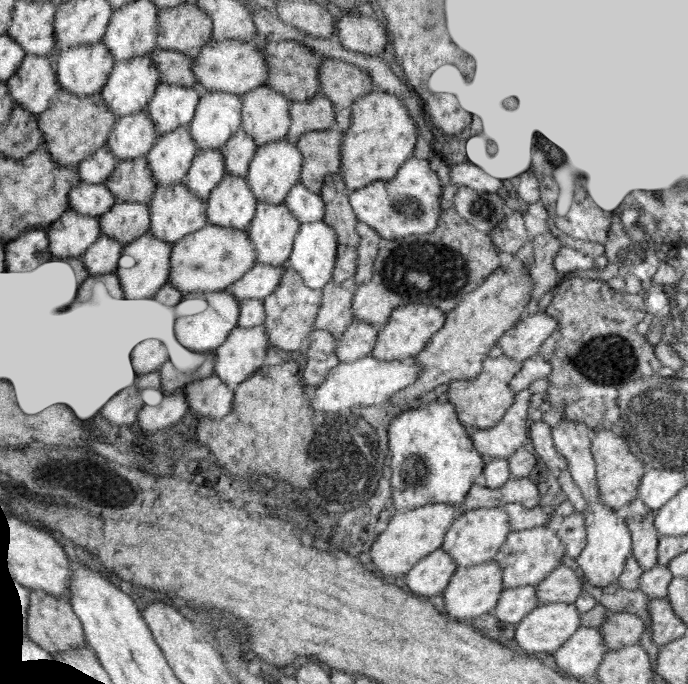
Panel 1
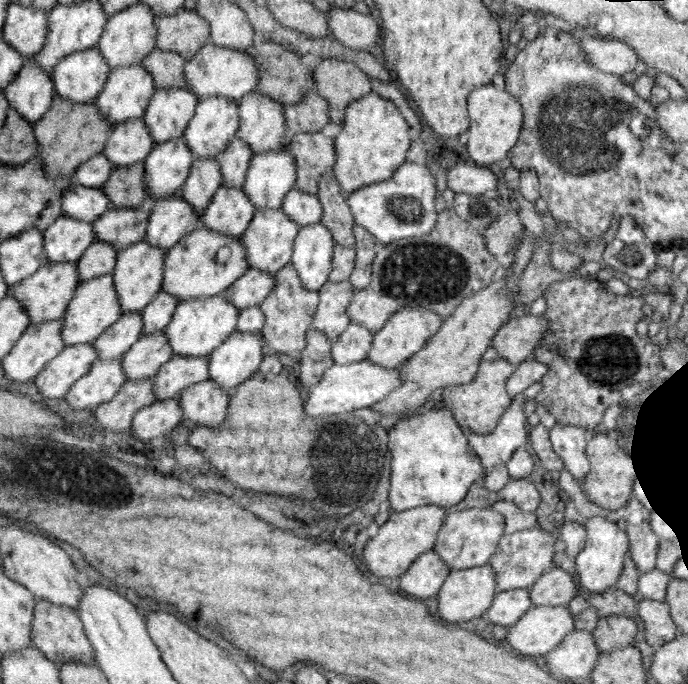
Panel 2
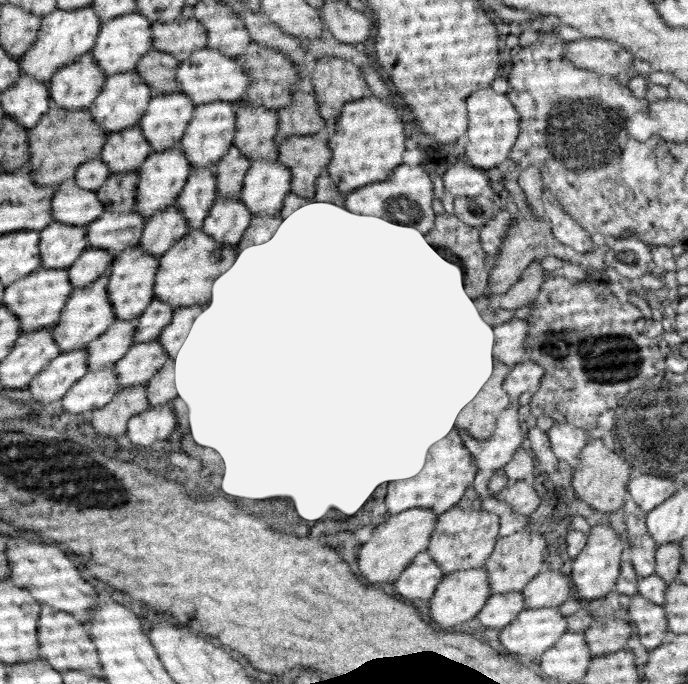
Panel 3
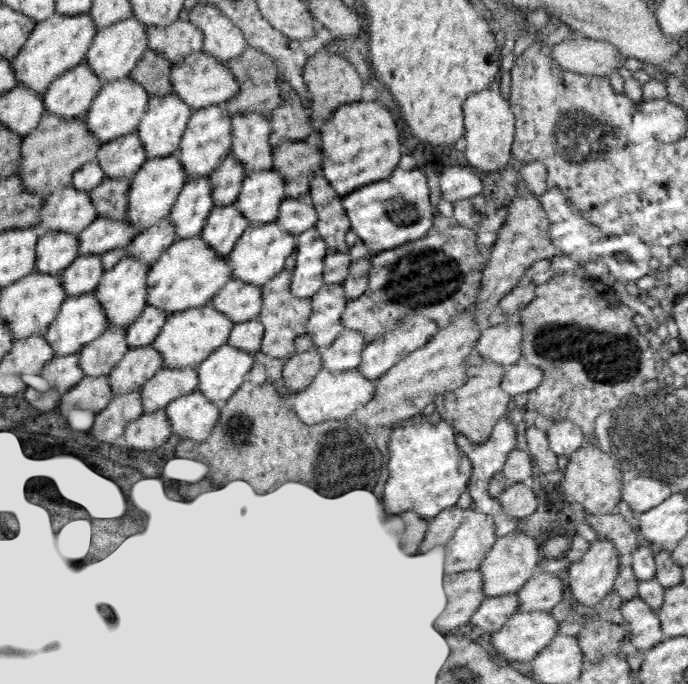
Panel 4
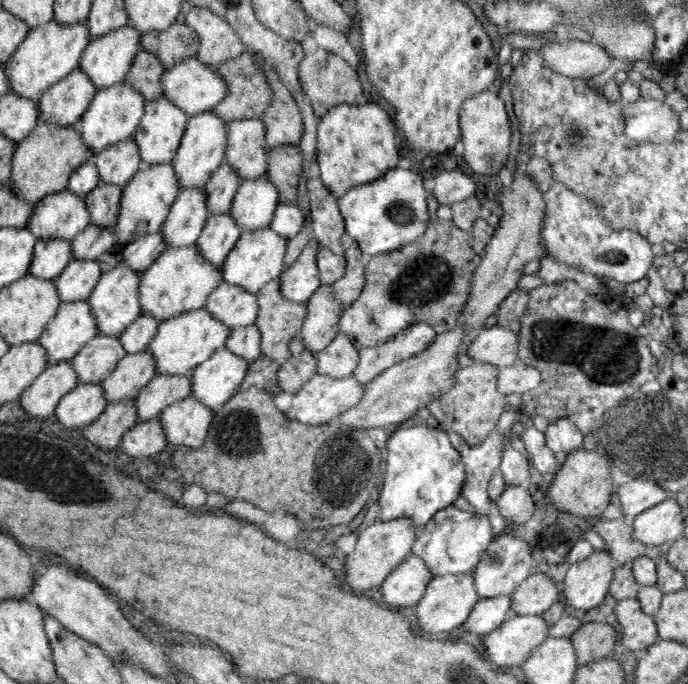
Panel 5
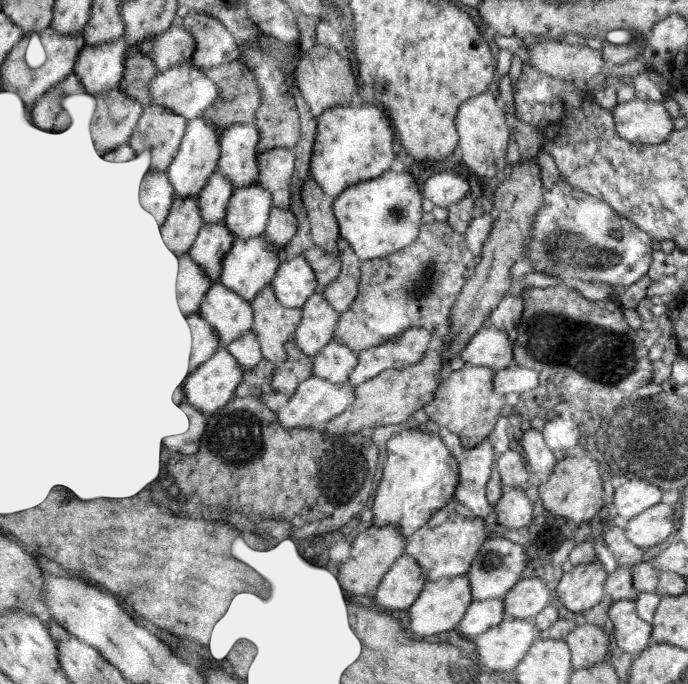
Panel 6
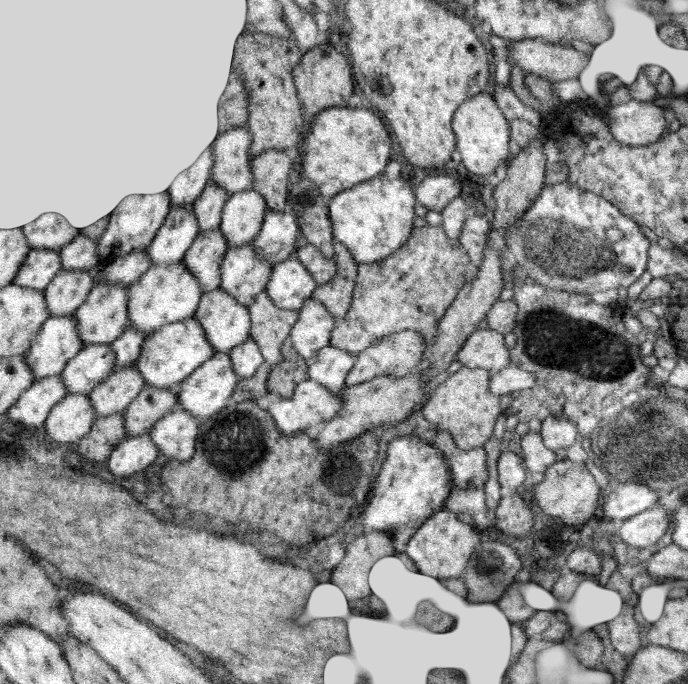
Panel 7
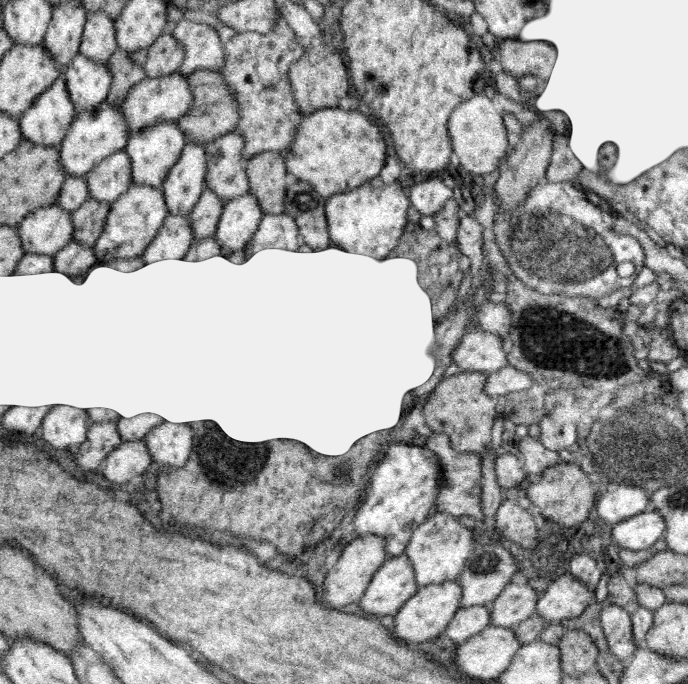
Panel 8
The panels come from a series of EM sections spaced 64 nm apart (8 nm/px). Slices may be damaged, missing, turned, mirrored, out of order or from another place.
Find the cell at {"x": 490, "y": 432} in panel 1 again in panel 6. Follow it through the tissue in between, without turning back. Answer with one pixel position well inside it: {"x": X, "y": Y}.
{"x": 476, "y": 464}

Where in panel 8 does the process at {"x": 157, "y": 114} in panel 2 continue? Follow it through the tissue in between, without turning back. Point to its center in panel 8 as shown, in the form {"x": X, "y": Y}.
{"x": 155, "y": 152}

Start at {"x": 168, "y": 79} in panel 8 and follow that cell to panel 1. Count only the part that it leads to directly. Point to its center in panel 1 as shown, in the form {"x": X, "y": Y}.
{"x": 237, "y": 67}

